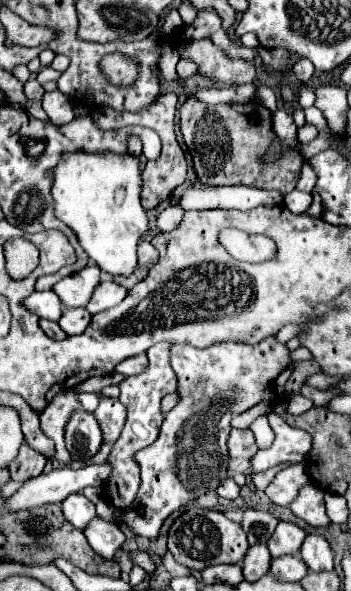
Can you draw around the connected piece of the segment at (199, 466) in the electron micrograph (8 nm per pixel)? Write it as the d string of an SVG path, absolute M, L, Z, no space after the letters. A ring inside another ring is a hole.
M275 337L263 339L263 343L257 343L255 347L243 345L243 343L215 343L207 349L197 349L191 345L173 345L171 347L171 367L179 379L179 395L181 401L175 409L171 409L165 415L165 421L161 425L159 439L147 447L141 449L141 487L135 497L135 503L123 511L123 519L127 529L135 537L145 537L149 541L159 537L159 529L163 521L177 509L191 503L195 497L205 495L207 491L215 491L219 483L227 477L227 437L231 431L231 417L233 413L243 413L257 405L263 399L275 399L275 381L277 377L289 367L293 369L293 361L289 359L289 349L279 343Z

